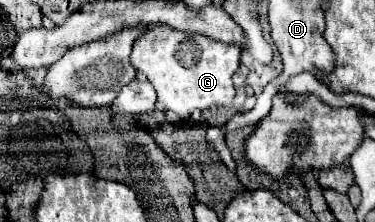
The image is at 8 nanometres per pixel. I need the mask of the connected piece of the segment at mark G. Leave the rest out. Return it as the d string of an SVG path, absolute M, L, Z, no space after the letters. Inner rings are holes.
M155 25L135 41L131 63L153 83L157 91L157 109L163 109L179 119L197 117L201 109L213 105L229 105L235 97L231 75L239 67L243 47L211 41L211 37L189 39L185 33L171 31L167 25Z

